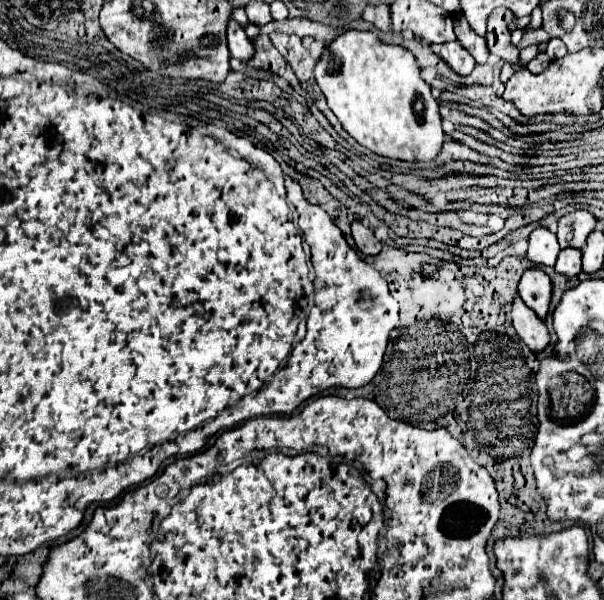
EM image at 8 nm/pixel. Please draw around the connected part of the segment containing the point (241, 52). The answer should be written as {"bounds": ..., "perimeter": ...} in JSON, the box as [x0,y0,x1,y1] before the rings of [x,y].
{"bounds":[227,21,255,63],"perimeter":[[[229,21],[227,39],[229,39],[229,51],[231,51],[231,57],[235,57],[235,59],[247,63],[247,61],[255,55],[253,43],[247,39],[243,27],[241,27],[237,21]]]}

